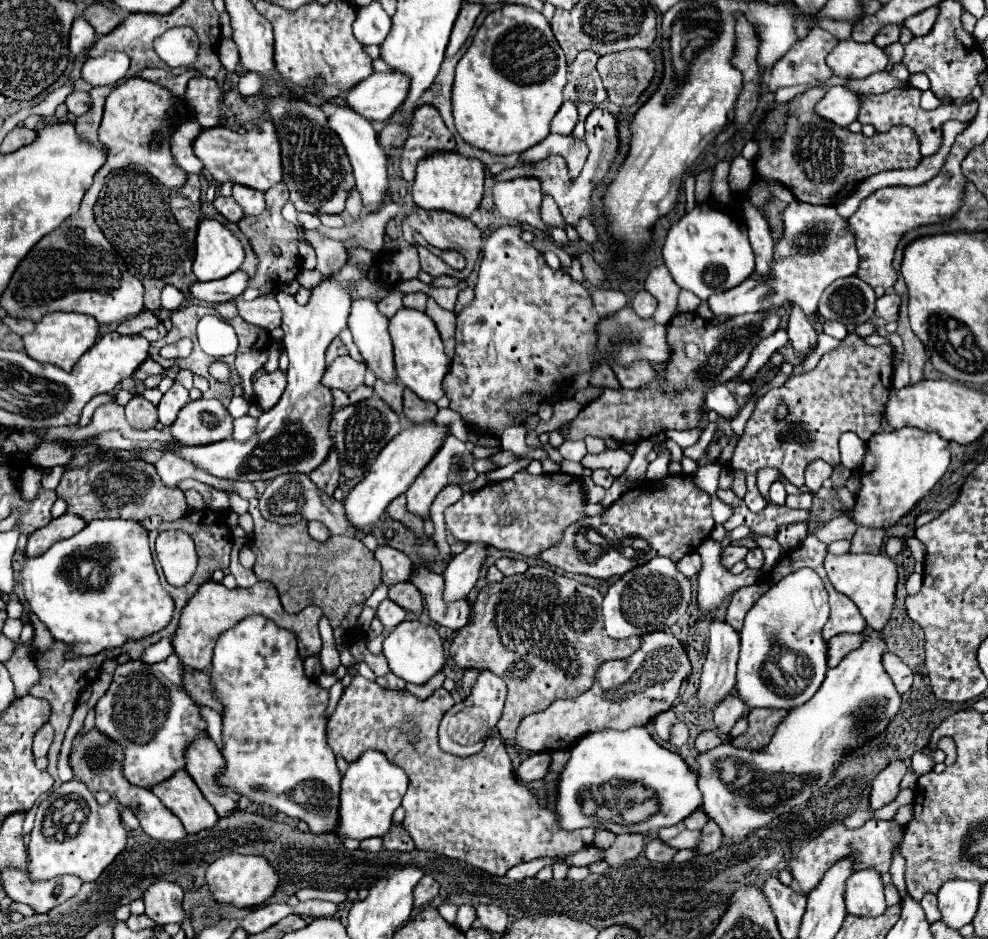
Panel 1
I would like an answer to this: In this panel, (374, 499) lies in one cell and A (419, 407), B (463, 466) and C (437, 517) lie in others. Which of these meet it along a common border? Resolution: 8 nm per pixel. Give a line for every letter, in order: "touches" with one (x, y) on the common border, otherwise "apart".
A: touches (421, 423)
B: touches (426, 463)
C: apart

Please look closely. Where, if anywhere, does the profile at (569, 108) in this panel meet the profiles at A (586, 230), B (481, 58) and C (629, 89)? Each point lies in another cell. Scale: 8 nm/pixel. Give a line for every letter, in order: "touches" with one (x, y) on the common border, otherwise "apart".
A: apart
B: touches (554, 117)
C: apart

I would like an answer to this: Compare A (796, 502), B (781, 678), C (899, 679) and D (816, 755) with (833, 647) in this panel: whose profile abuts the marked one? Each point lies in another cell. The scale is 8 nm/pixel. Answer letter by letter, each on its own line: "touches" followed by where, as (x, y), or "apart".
A: apart
B: touches (826, 653)
C: apart
D: touches (848, 653)

